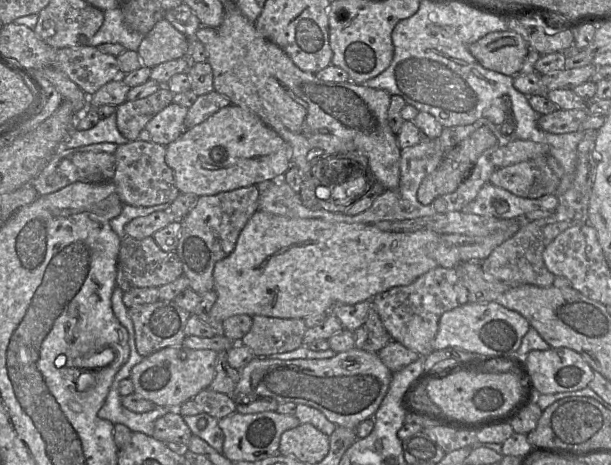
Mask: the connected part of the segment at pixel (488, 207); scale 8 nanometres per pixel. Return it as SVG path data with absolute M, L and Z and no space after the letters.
M487 182L461 212L502 219L524 219L531 211L542 209L553 212L557 206L555 194L538 199L522 198Z

